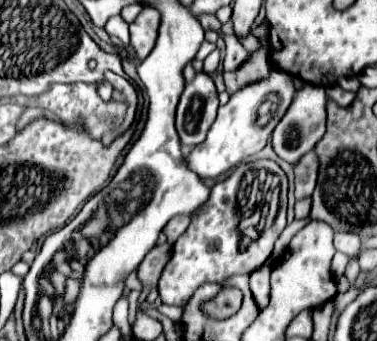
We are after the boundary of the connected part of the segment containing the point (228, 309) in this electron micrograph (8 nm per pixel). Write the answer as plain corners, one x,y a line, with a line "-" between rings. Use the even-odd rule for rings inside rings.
224,287
224,289
218,293
218,297
216,297
216,307
218,307
218,311
222,313
222,317
234,315
234,313
240,309
240,303
242,303
240,291
230,289
230,287

